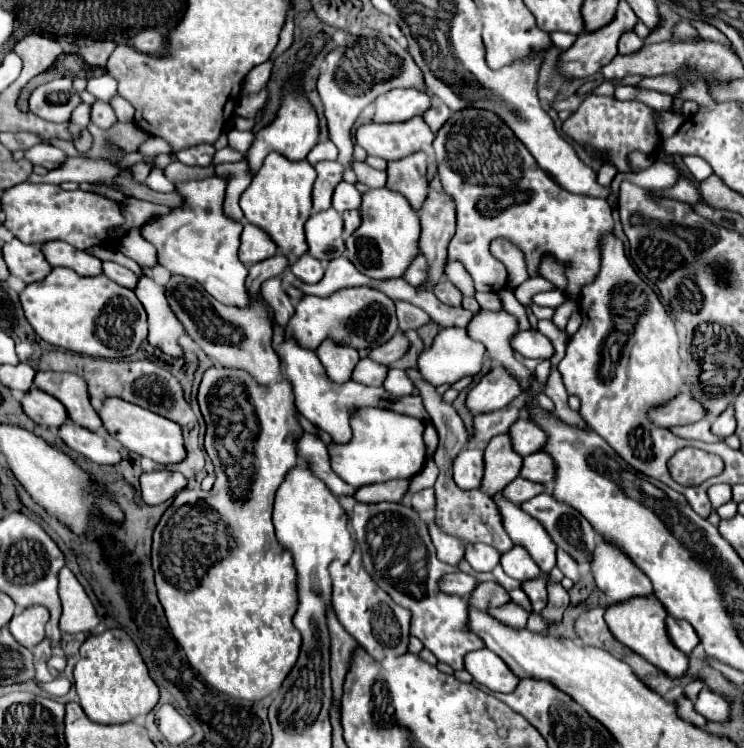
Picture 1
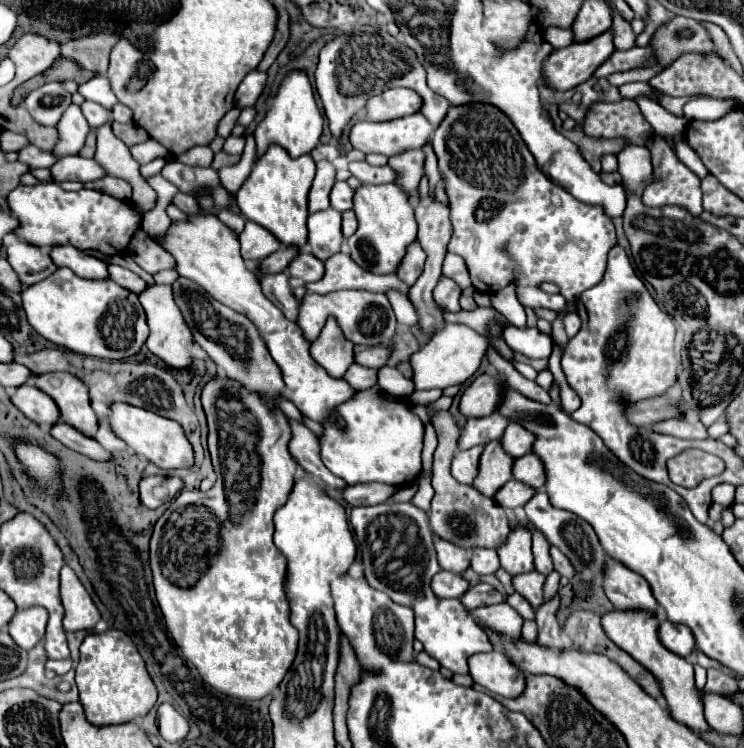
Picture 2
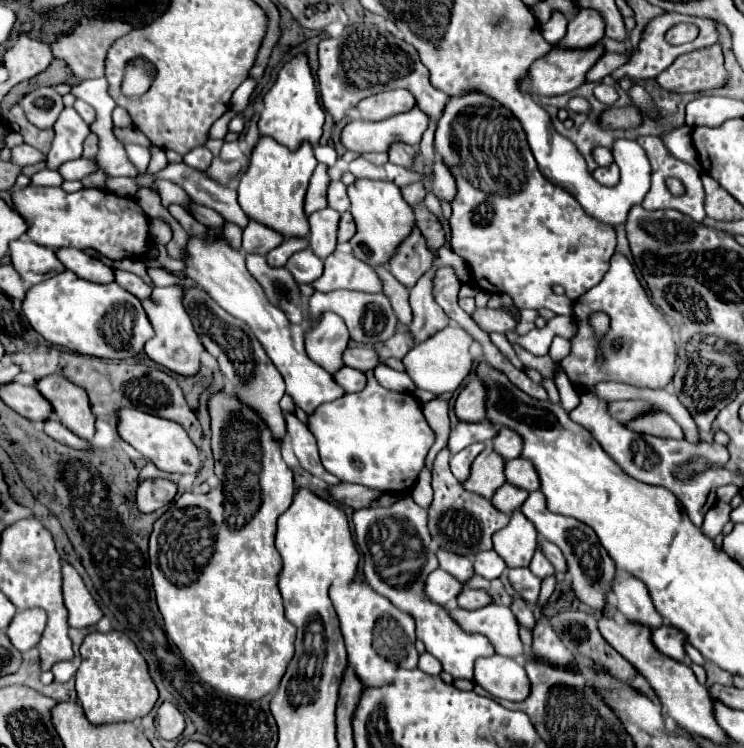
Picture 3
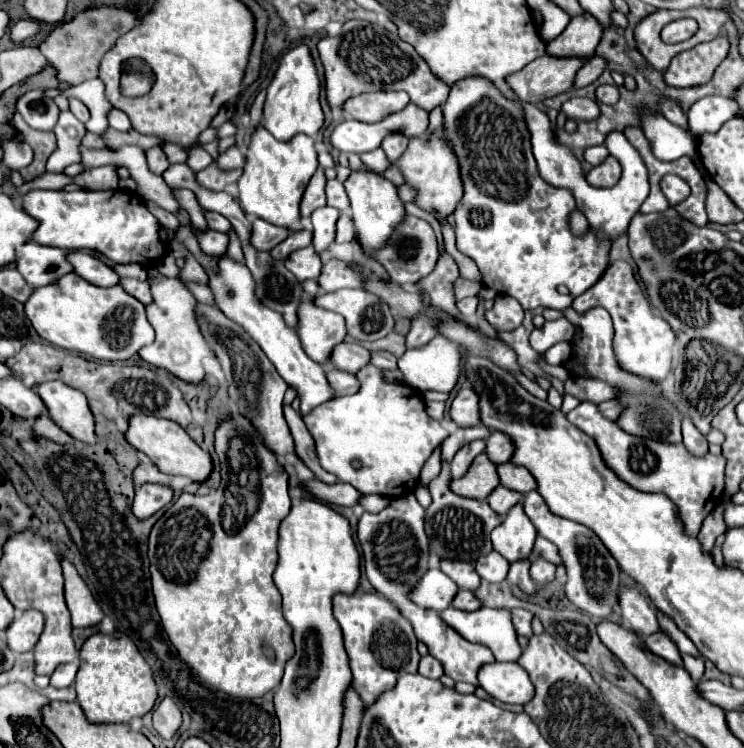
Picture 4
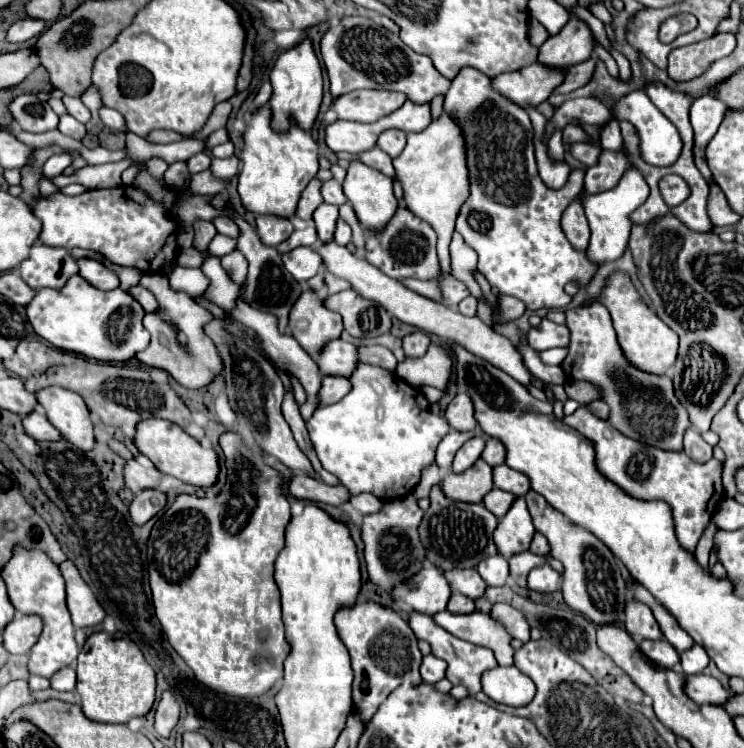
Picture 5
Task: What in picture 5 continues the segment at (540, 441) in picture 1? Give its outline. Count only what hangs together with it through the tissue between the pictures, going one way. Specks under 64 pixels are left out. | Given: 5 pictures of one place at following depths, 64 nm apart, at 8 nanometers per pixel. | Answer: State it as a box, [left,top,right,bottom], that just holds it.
[482,438,504,466]

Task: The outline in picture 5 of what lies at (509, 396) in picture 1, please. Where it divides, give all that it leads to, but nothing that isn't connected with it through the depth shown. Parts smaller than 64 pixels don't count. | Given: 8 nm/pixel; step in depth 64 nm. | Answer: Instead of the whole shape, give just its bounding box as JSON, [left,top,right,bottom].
[444,390,476,432]

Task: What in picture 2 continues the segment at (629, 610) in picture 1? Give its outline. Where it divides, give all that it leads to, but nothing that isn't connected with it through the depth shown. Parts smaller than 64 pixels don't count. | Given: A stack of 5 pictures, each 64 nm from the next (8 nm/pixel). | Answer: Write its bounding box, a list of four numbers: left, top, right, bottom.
[602,612,712,732]

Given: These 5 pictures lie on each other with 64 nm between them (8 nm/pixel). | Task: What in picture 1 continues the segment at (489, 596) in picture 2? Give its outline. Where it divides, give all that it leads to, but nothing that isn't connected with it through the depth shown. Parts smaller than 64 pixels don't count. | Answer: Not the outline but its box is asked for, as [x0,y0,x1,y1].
[468,582,510,610]

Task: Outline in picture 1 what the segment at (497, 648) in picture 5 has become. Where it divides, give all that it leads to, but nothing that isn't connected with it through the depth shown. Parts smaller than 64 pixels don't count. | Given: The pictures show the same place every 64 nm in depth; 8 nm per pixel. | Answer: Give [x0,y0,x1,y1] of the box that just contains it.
[486,602,528,628]

